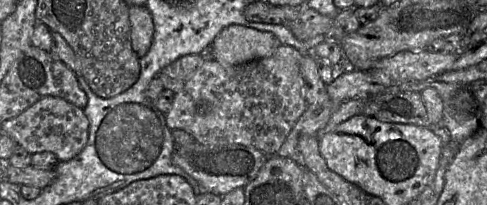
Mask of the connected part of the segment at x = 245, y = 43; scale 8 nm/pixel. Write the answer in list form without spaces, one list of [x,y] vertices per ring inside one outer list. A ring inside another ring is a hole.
[[[243,25],[224,28],[210,45],[210,57],[222,65],[238,65],[271,56],[281,45],[271,32]]]

